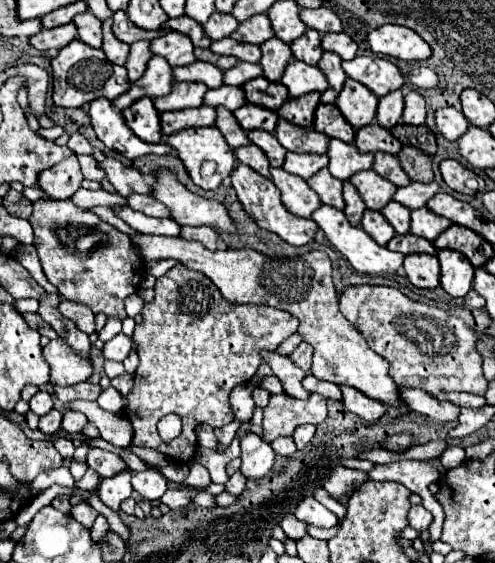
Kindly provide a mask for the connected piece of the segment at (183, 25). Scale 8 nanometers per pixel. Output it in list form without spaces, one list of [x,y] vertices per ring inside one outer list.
[[[180,16],[180,18],[172,18],[166,22],[168,28],[176,30],[176,32],[182,32],[186,36],[190,36],[190,40],[194,42],[194,46],[200,46],[200,48],[210,48],[212,40],[204,34],[204,28],[202,24],[198,24],[196,20],[188,18],[188,16]]]

